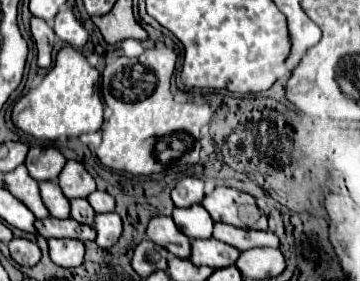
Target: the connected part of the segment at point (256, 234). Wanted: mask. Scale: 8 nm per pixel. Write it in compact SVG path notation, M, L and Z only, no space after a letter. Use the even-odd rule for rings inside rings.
M216 223L214 237L240 251L246 251L252 247L278 247L278 237L272 231L240 229L240 227L232 227L228 223Z

